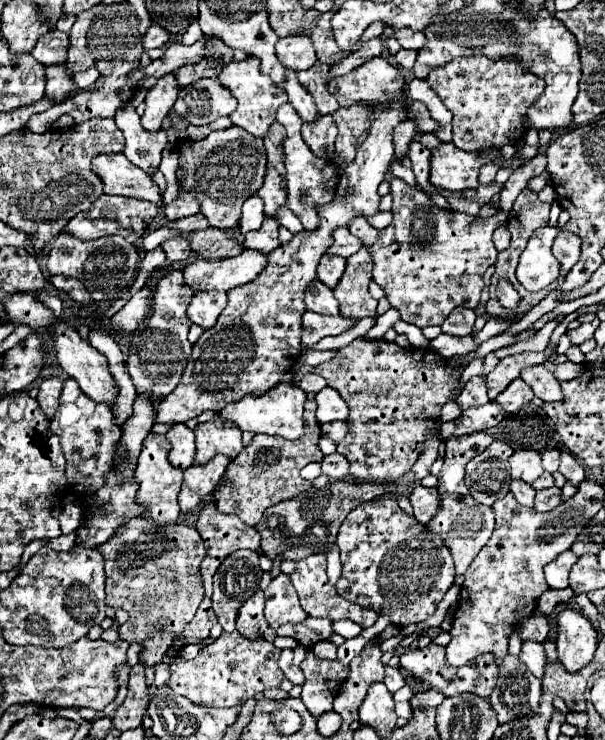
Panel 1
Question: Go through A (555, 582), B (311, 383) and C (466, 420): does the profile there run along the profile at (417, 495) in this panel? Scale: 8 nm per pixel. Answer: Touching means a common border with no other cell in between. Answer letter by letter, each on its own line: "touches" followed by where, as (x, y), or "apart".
A: apart
B: apart
C: apart

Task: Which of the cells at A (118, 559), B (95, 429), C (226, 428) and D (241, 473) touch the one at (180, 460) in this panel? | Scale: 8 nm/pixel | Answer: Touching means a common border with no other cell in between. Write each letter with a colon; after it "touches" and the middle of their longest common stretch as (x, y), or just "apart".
A: apart
B: apart
C: touches (195, 446)
D: apart

